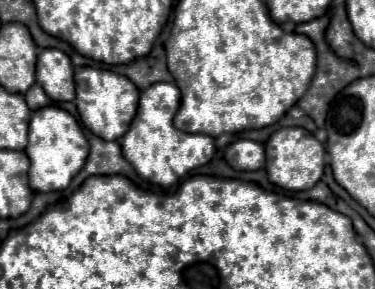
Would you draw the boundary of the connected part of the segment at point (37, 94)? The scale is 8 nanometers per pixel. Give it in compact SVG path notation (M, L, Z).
M34 84L26 94L24 94L30 110L36 110L36 108L42 108L46 104L50 104L50 98L46 96L46 92L40 88L40 84Z

